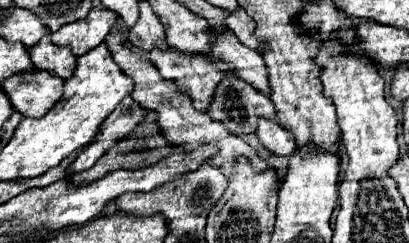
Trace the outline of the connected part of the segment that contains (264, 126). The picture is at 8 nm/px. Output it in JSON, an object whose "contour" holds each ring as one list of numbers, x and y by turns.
{"contour":[[257,118,257,136,259,142,273,154,279,156,289,156,289,152,293,152,293,148,297,148,295,144,295,136,291,130,287,130,285,126,281,126,275,120,269,118]]}

